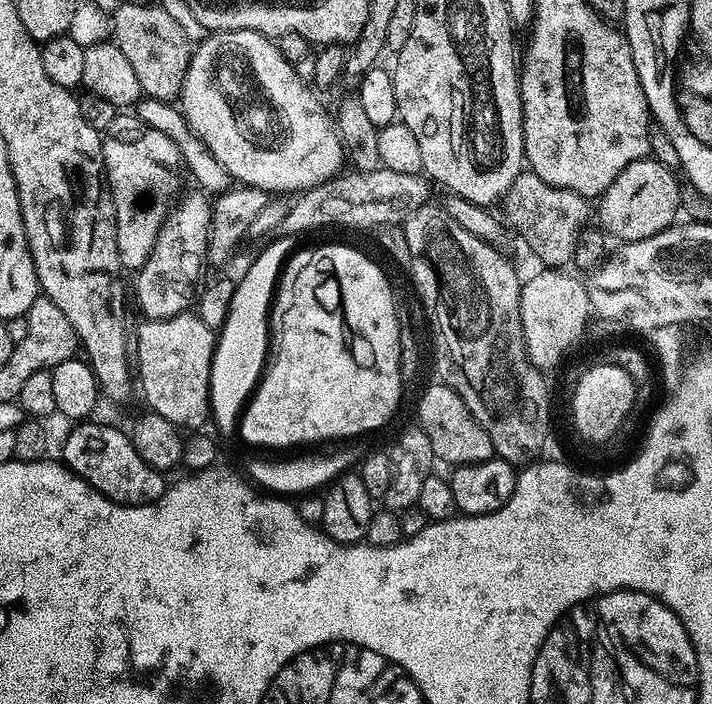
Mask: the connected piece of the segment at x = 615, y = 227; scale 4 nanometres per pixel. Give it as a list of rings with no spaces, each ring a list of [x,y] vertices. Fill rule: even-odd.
[[[645,158],[638,162],[630,162],[630,166],[626,166],[626,170],[622,170],[622,174],[618,174],[618,178],[614,178],[614,182],[610,182],[610,186],[604,191],[603,196],[599,197],[600,220],[604,223],[602,225],[603,231],[609,237],[617,236],[617,241],[627,242],[650,238],[662,230],[671,228],[673,224],[677,223],[679,216],[676,215],[681,215],[682,212],[680,198],[682,184],[676,179],[678,179],[677,173],[671,172],[669,168],[659,164],[657,160]]]

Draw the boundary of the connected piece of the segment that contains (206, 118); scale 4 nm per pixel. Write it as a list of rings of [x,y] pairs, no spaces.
[[[238,30],[237,32],[213,32],[205,40],[199,41],[195,45],[192,53],[192,60],[186,70],[186,78],[180,87],[178,97],[178,107],[184,114],[184,121],[191,128],[193,137],[203,147],[207,148],[209,154],[215,158],[219,164],[228,172],[233,181],[250,188],[260,188],[269,194],[284,194],[280,192],[292,192],[299,194],[307,189],[331,180],[333,176],[341,171],[340,163],[345,163],[344,147],[334,127],[333,119],[328,118],[324,113],[324,108],[320,105],[320,100],[312,96],[313,89],[299,76],[297,69],[288,63],[288,59],[280,53],[279,47],[269,37],[264,36],[261,32],[251,32],[250,30]]]

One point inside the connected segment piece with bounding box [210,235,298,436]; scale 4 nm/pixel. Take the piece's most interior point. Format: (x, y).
(242, 345)

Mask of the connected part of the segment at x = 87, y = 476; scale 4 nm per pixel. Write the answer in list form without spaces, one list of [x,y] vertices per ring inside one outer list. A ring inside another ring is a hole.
[[[80,422],[64,440],[63,463],[80,476],[94,490],[98,490],[115,504],[153,504],[166,487],[165,477],[156,468],[151,468],[134,450],[127,431],[119,432],[108,424]]]

